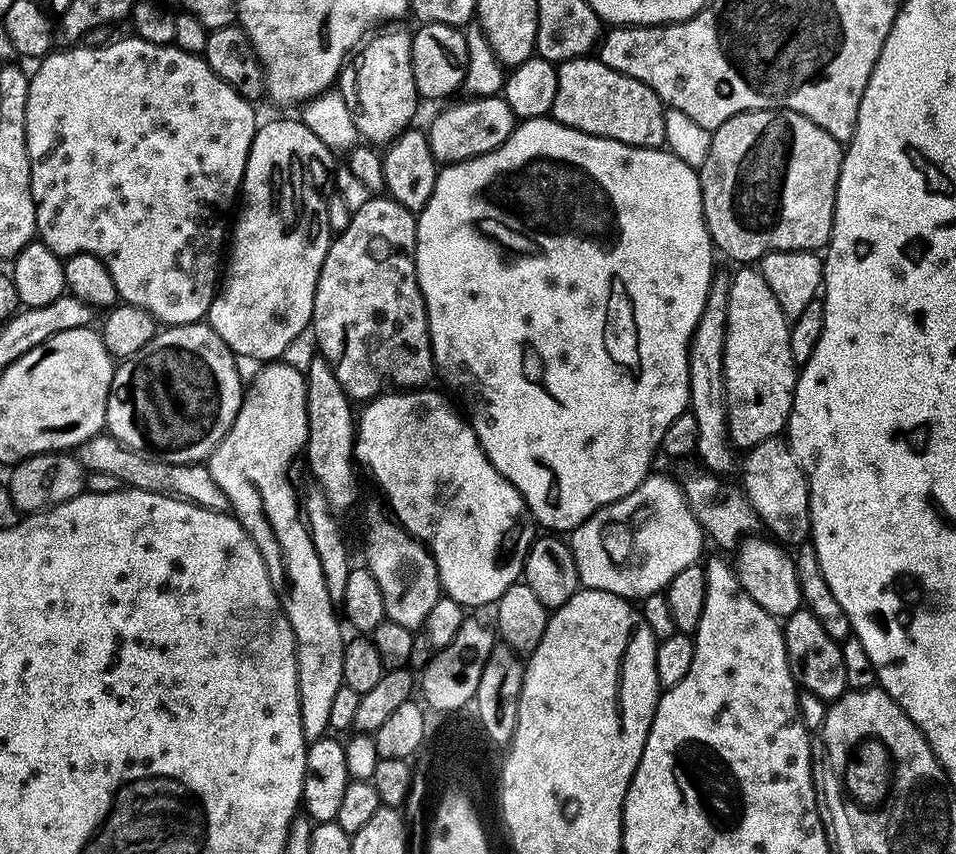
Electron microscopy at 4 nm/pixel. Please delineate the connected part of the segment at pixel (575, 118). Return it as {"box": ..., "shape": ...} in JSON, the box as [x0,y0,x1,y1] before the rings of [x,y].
{"box":[551,56,666,148],"shape":[[[579,56],[573,60],[559,61],[556,73],[558,74],[558,94],[554,94],[554,106],[551,119],[558,121],[574,130],[582,130],[586,134],[605,136],[623,144],[633,144],[636,148],[664,148],[666,138],[666,122],[664,101],[642,82],[630,78],[626,74],[618,74],[618,70],[610,70],[599,58]]]}

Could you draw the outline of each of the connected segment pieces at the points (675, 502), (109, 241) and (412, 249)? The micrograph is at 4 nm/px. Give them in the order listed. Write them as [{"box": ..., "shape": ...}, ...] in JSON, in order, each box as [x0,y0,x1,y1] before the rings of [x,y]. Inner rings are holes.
[{"box":[570,474,705,602],"shape":[[[655,474],[645,476],[629,496],[600,508],[570,532],[581,585],[616,592],[633,602],[663,593],[674,574],[701,559],[704,540],[705,529],[700,527],[683,487],[668,476]]]},{"box":[26,34,258,325],"shape":[[[128,34],[113,39],[111,44],[101,48],[68,46],[64,49],[65,52],[53,50],[43,57],[28,82],[26,146],[32,163],[32,197],[36,203],[36,231],[39,239],[61,258],[67,258],[74,252],[92,252],[103,262],[106,270],[110,270],[117,297],[125,304],[146,310],[161,325],[203,321],[218,291],[218,277],[222,272],[220,247],[226,244],[224,219],[228,216],[232,199],[241,195],[250,146],[256,137],[258,119],[252,109],[253,101],[239,96],[226,82],[222,82],[222,78],[210,70],[203,55],[184,52],[172,44],[146,42],[135,34]]]},{"box":[310,195,434,402],"shape":[[[373,195],[364,205],[353,211],[348,217],[348,225],[344,229],[339,229],[338,235],[333,239],[332,245],[328,248],[326,258],[322,262],[322,270],[318,274],[316,283],[316,293],[314,294],[314,310],[312,311],[312,322],[310,332],[316,335],[316,344],[319,355],[327,360],[337,376],[338,382],[345,394],[353,401],[367,402],[389,390],[420,390],[432,380],[434,376],[434,361],[432,359],[432,343],[428,333],[428,311],[424,305],[424,295],[418,282],[416,273],[416,221],[417,213],[406,210],[396,200],[387,195]]]}]

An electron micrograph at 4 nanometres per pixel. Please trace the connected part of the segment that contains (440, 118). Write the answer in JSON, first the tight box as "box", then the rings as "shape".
{"box":[426,95,517,165],"shape":[[[503,95],[477,96],[475,98],[463,98],[457,104],[444,108],[432,120],[432,125],[426,128],[428,145],[432,156],[441,165],[457,164],[463,160],[473,160],[475,156],[486,154],[516,129],[517,118],[510,110],[510,106],[504,101]]]}

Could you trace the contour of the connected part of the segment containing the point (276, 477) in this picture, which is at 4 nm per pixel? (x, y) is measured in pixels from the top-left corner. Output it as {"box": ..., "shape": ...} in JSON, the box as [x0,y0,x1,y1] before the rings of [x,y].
{"box":[206,362,345,742],"shape":[[[268,362],[263,365],[264,368],[256,377],[253,378],[252,384],[247,389],[244,397],[244,405],[238,410],[238,414],[234,418],[234,422],[230,426],[230,430],[222,438],[220,445],[214,449],[211,456],[208,457],[206,463],[210,474],[214,478],[214,482],[218,482],[218,486],[222,486],[222,490],[226,494],[231,511],[235,513],[241,524],[248,530],[249,536],[252,537],[256,544],[257,550],[264,555],[264,564],[268,568],[268,576],[276,585],[276,591],[280,598],[280,607],[288,616],[290,626],[294,630],[294,638],[296,639],[296,669],[298,670],[298,690],[300,691],[300,717],[302,718],[302,730],[304,731],[305,741],[311,742],[320,739],[329,731],[328,723],[330,722],[330,705],[334,702],[334,694],[338,694],[338,690],[344,685],[342,678],[342,654],[344,653],[345,637],[340,637],[340,624],[336,621],[334,607],[330,600],[330,595],[327,594],[326,582],[323,580],[322,566],[320,565],[318,554],[315,553],[315,547],[312,544],[311,534],[301,520],[301,505],[298,503],[298,494],[296,498],[296,488],[292,485],[292,480],[288,477],[288,471],[292,468],[292,459],[296,455],[298,457],[305,451],[305,444],[308,438],[307,428],[307,386],[305,384],[305,373],[299,368],[291,368],[285,362]]]}

